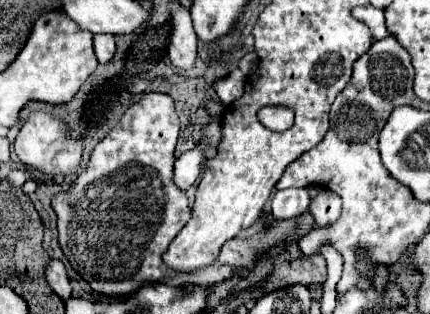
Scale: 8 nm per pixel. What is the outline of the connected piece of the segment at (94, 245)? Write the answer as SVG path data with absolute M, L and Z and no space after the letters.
M162 92L142 94L140 100L134 102L124 112L120 122L108 132L108 136L96 144L86 168L78 174L78 178L52 198L52 208L58 216L60 248L62 248L64 256L68 258L70 266L90 284L92 290L106 294L106 296L130 296L136 290L140 290L144 284L180 286L186 282L188 284L224 282L228 278L234 278L240 270L252 268L254 262L262 254L266 254L266 250L270 246L292 236L298 226L298 220L304 216L304 214L298 214L294 218L274 222L268 228L258 228L258 232L246 230L246 232L234 236L232 240L228 240L222 246L222 252L218 254L214 266L202 268L196 274L178 274L178 272L170 270L162 262L162 252L166 252L166 248L176 238L176 234L190 220L188 198L172 182L172 164L176 160L174 150L176 150L178 134L180 134L180 120L174 112L174 100Z

